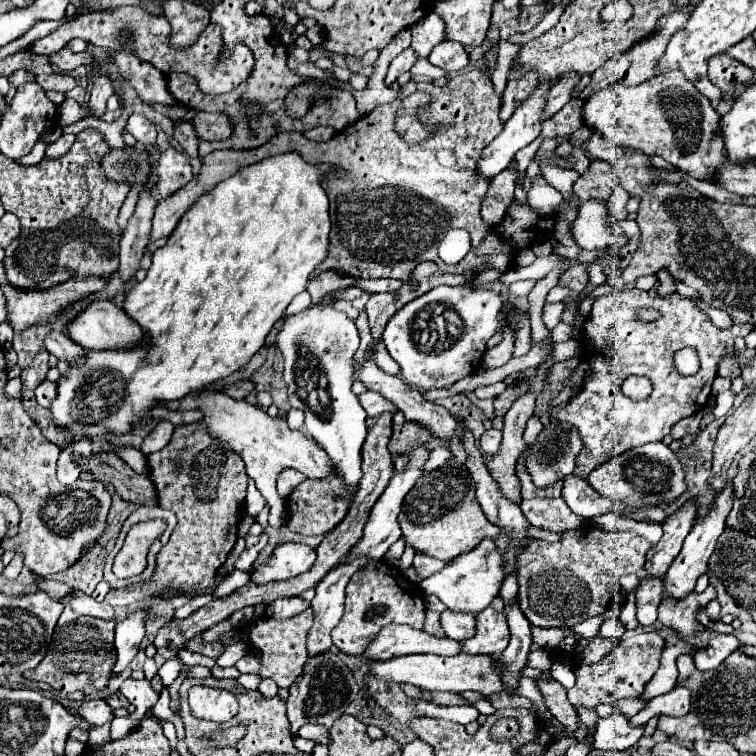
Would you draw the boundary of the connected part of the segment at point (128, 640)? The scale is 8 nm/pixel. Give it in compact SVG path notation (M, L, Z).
M137 608L125 620L117 622L115 630L115 650L117 650L117 664L113 674L121 674L131 660L135 658L139 644L145 636L145 622L149 618L149 608Z

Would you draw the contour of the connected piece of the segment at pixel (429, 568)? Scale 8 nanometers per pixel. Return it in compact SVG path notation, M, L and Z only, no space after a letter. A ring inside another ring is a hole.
M415 554L413 566L415 566L415 570L419 572L419 580L423 580L423 578L427 578L429 574L439 572L439 570L445 566L445 562L437 562L435 558L429 558L427 554Z

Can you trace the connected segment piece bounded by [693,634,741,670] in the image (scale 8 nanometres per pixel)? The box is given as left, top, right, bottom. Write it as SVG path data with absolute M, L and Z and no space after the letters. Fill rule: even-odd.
M719 634L717 638L713 638L709 642L707 648L699 650L693 658L695 658L695 666L699 670L715 670L717 666L721 666L721 662L725 662L725 658L731 652L737 652L741 648L741 642L735 636L729 634Z

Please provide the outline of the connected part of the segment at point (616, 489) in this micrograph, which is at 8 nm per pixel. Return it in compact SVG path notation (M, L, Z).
M651 442L641 448L633 448L609 462L597 466L587 482L603 496L609 496L617 504L631 506L659 506L661 502L669 502L687 490L683 482L683 466L679 464L675 452L663 442Z

